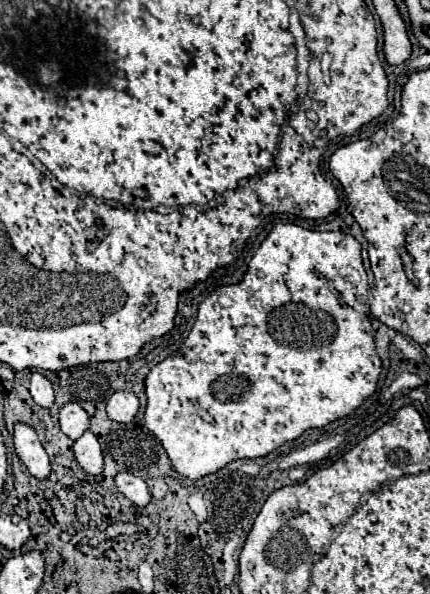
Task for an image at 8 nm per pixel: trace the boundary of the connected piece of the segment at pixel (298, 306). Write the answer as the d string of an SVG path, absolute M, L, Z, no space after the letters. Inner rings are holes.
M277 223L270 232L270 236L260 244L256 254L252 256L244 280L236 286L220 286L204 302L200 302L198 318L186 342L182 344L180 354L164 358L146 376L148 406L146 406L144 420L150 432L154 432L160 438L162 446L166 448L166 454L172 460L172 466L182 476L190 480L198 480L206 474L220 470L224 464L232 460L266 456L278 446L282 446L284 442L296 440L308 428L324 428L330 422L336 422L338 418L352 414L368 396L376 392L378 376L382 372L380 356L376 354L376 346L374 346L372 322L368 316L368 300L366 300L368 296L370 296L370 286L368 286L366 270L362 266L360 242L354 236L340 234L340 232L312 232L293 223Z

